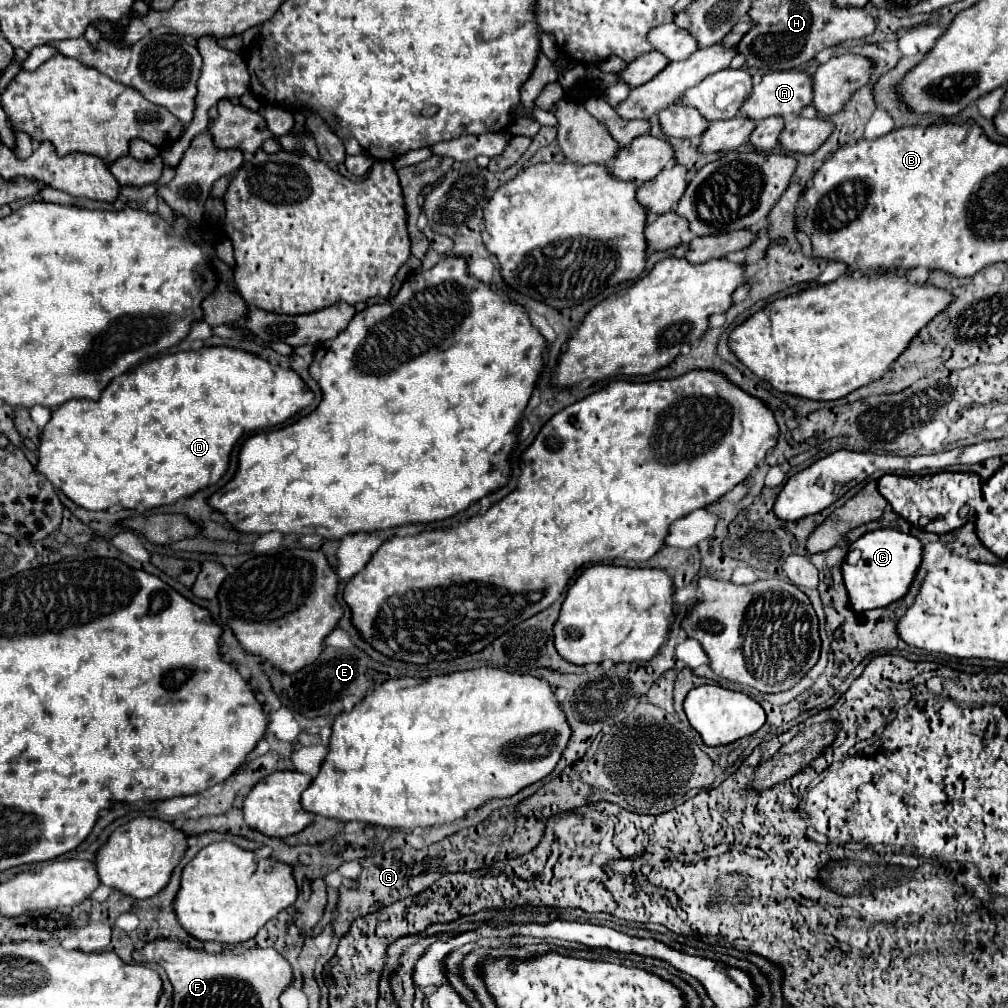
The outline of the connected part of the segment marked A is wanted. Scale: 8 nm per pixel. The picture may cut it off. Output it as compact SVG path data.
M770 72L754 86L742 112L752 120L768 116L798 116L814 98L814 80L806 72Z

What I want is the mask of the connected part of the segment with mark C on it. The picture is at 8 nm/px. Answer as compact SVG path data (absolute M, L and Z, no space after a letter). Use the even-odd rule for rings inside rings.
M874 530L858 538L852 546L862 552L862 560L854 566L842 566L844 584L850 596L850 604L856 612L866 612L874 608L884 608L900 598L904 598L916 578L916 572L924 558L924 546L918 538L898 532L898 530Z

